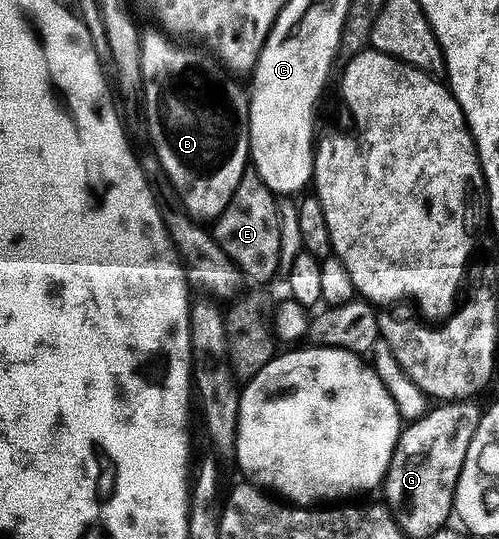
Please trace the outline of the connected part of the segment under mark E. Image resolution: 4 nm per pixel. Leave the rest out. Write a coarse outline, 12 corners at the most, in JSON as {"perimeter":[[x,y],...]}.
{"perimeter":[[248,171],[209,232],[242,276],[281,266],[276,194]]}

